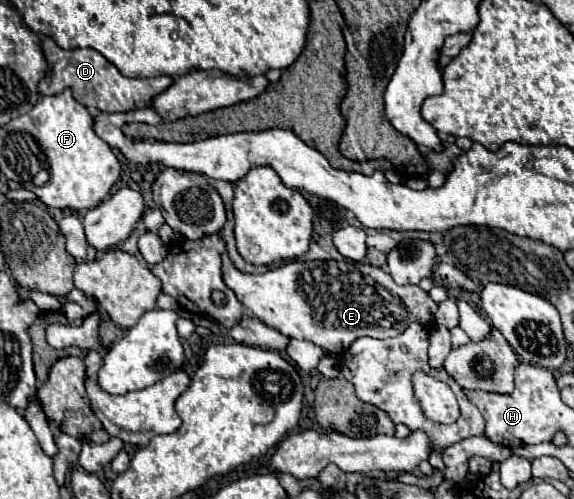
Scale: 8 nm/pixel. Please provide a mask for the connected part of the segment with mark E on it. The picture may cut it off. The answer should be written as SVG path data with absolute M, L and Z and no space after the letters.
M223 254L223 278L225 284L235 292L237 300L251 310L267 326L279 330L281 334L297 340L309 340L329 352L341 354L345 352L357 338L393 338L405 332L405 328L413 322L419 322L425 328L435 324L437 304L429 298L425 290L419 286L399 286L393 278L371 264L365 262L337 262L337 260L315 260L315 262L287 262L279 268L273 268L265 274L243 274L239 272L227 254Z

